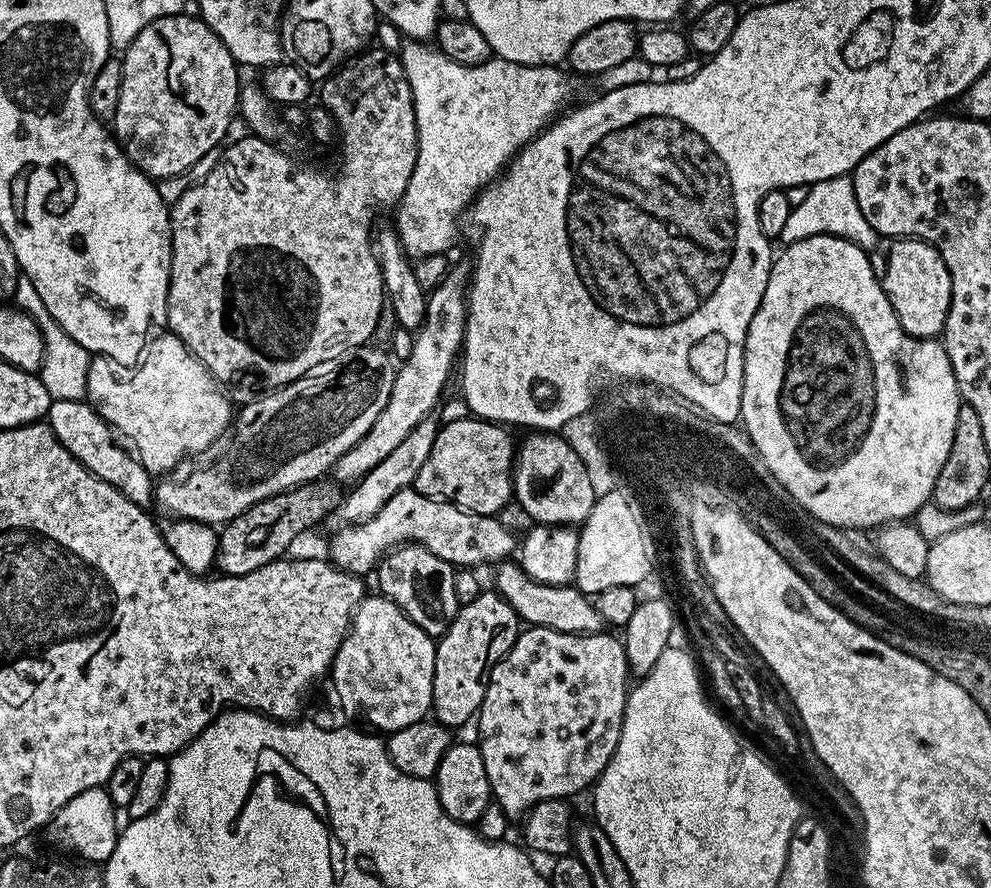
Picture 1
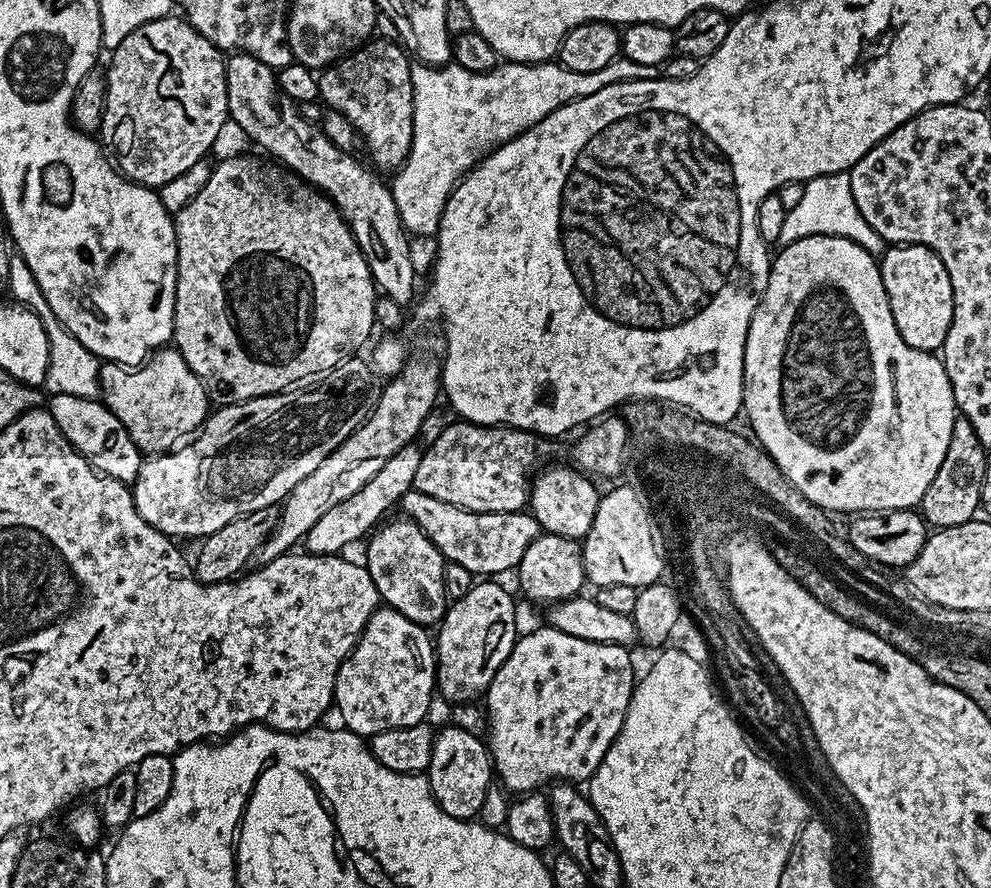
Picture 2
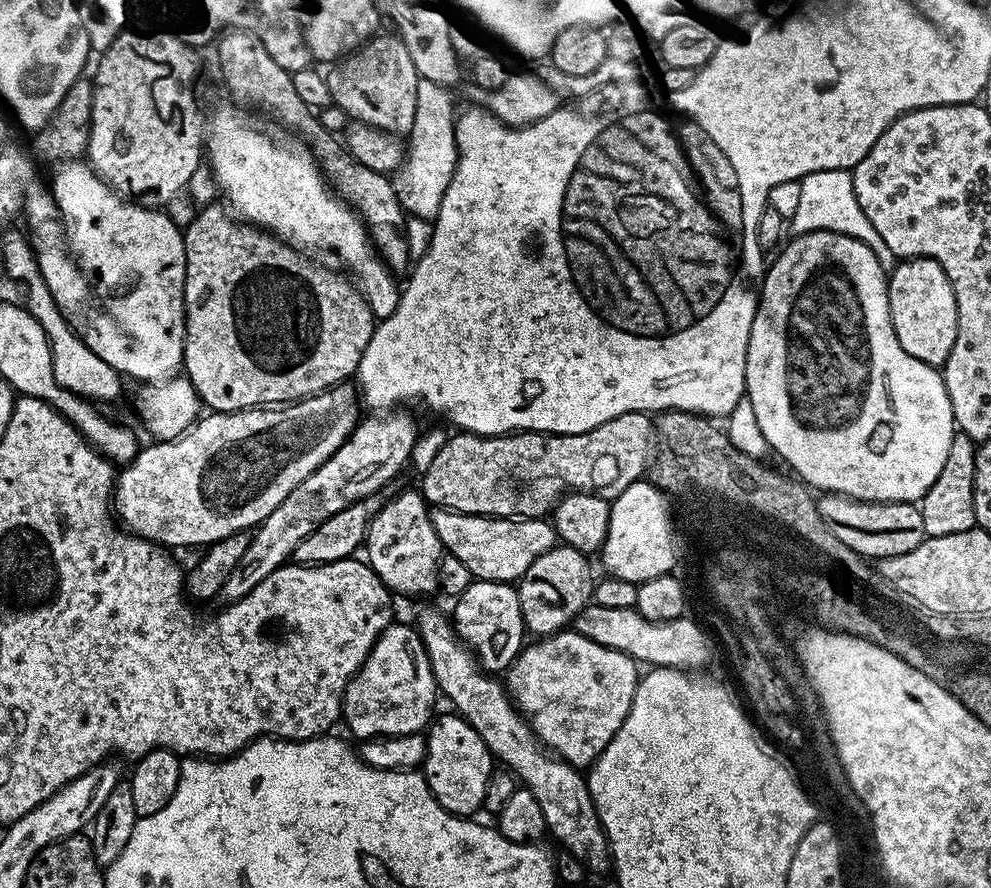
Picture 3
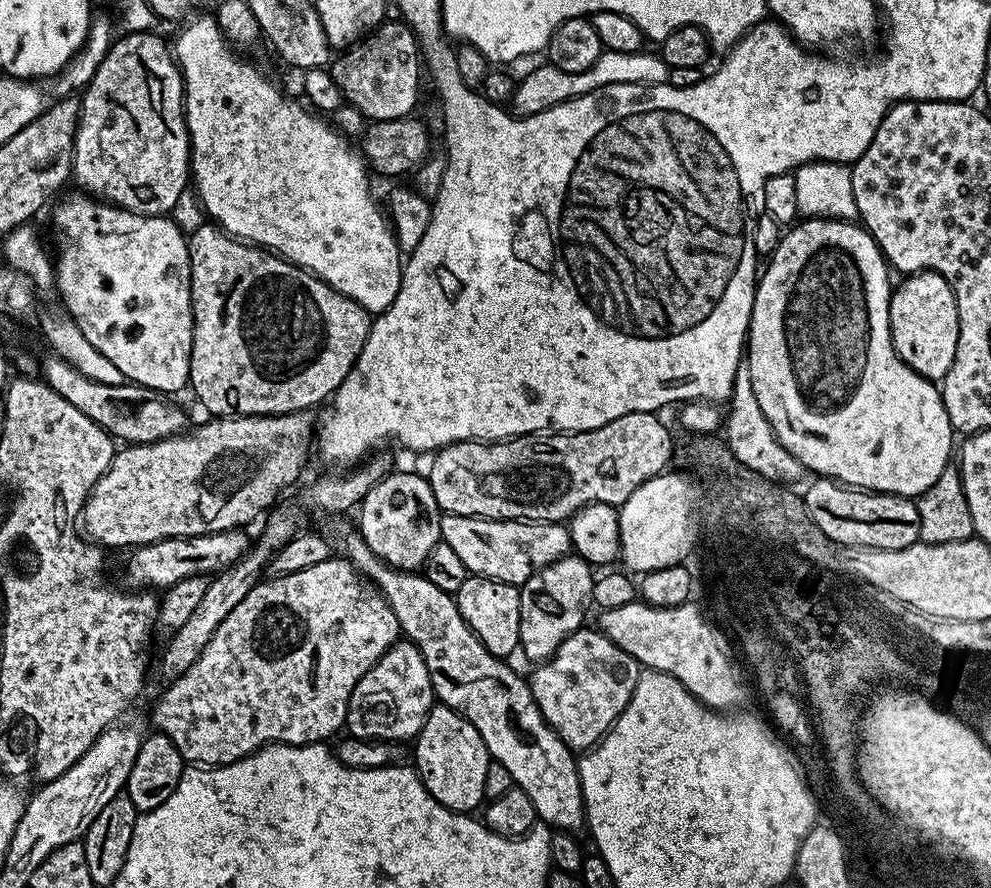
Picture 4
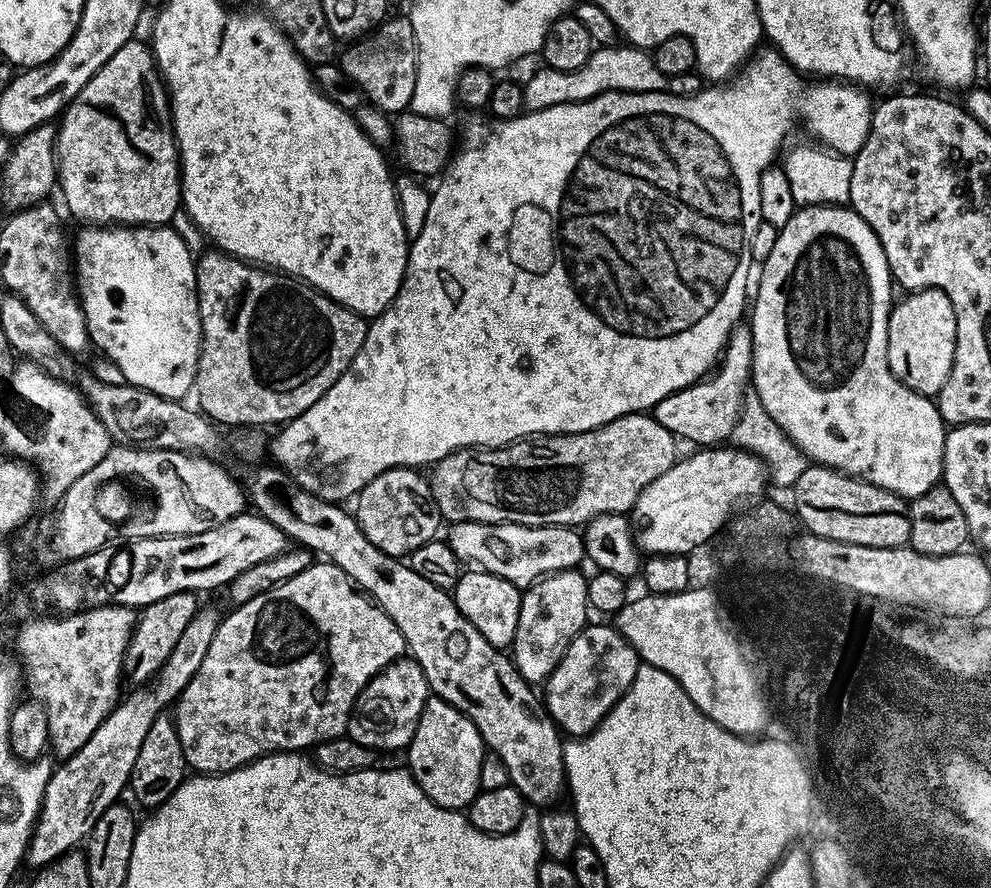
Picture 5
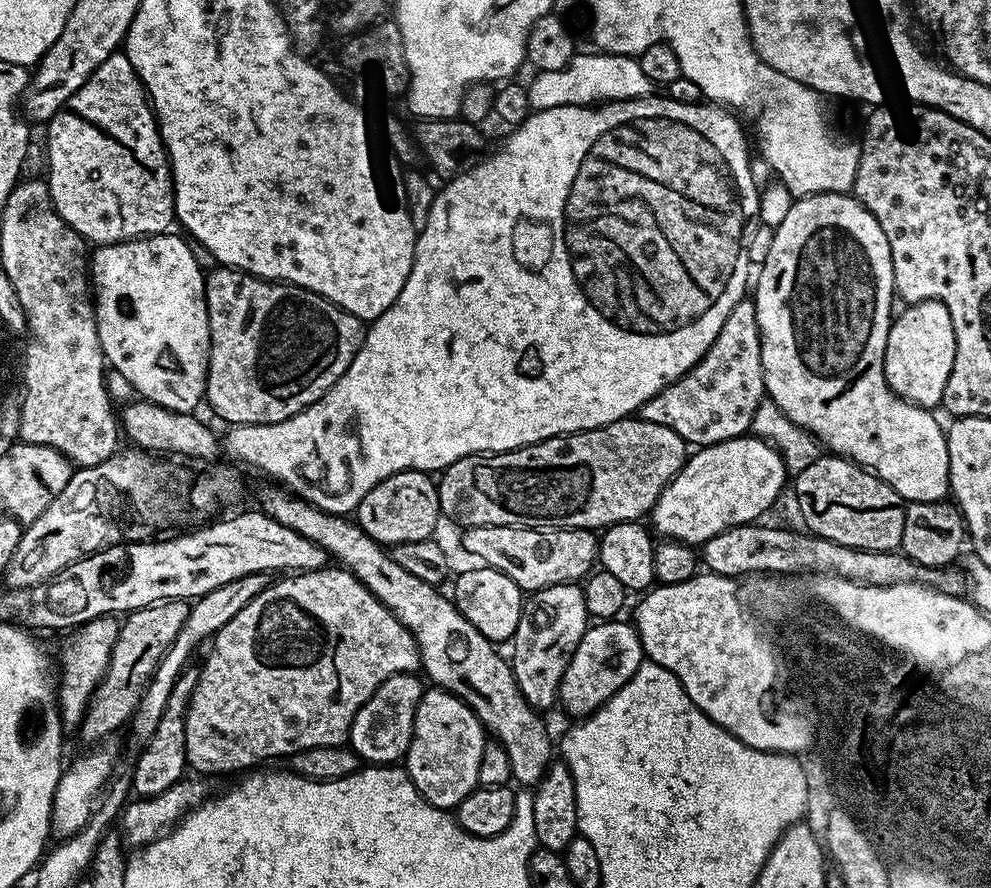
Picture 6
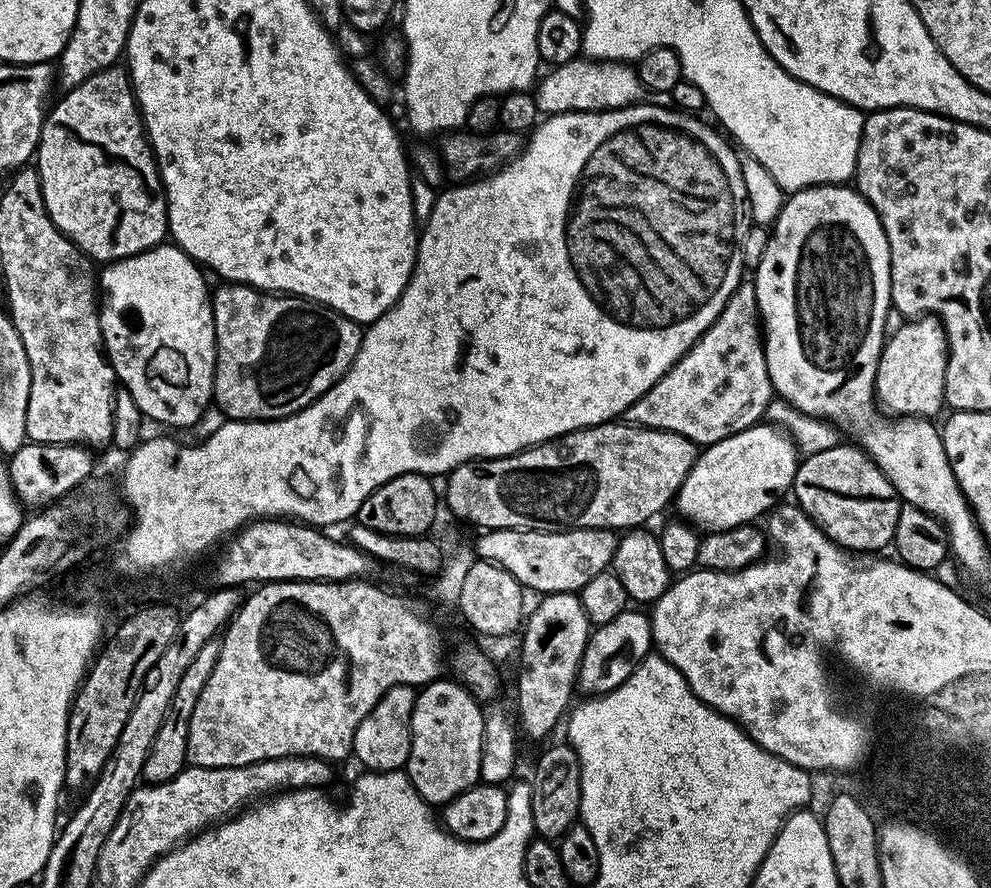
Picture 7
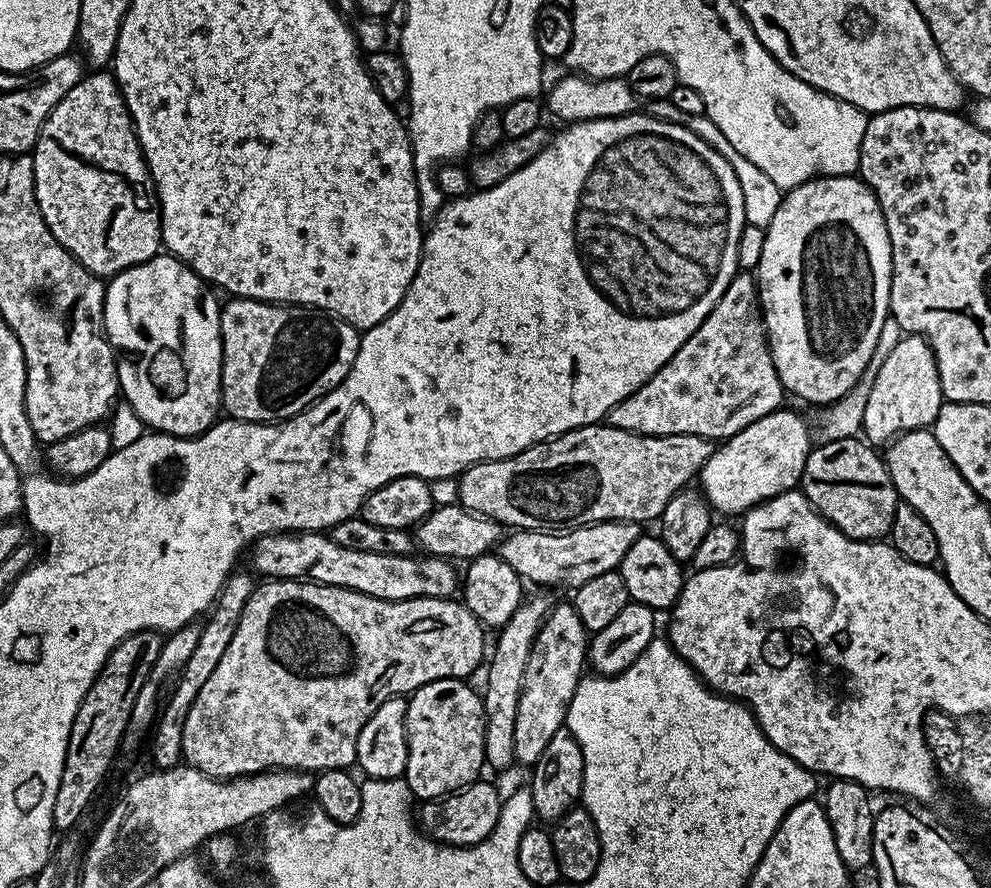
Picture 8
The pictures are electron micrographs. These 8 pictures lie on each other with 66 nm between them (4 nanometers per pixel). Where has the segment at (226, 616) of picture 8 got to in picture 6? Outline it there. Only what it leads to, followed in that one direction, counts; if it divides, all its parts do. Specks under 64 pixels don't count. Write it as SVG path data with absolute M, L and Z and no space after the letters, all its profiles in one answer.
M189 666L174 682L174 690L170 690L170 698L166 698L166 710L162 710L162 718L154 729L154 734L139 749L140 757L136 765L130 769L132 778L131 791L137 797L157 796L162 790L170 790L179 780L185 779L188 759L186 758L186 714L190 706L190 698L200 681L200 668Z

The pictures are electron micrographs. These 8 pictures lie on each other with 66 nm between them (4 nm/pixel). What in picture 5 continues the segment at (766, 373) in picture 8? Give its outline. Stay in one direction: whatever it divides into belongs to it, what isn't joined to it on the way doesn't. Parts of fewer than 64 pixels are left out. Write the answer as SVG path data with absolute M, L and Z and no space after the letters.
M741 322L733 328L728 335L728 342L724 345L724 355L719 361L718 370L713 371L707 378L699 380L696 384L691 384L689 388L678 390L662 402L658 402L654 409L656 421L666 430L670 430L672 435L681 441L689 440L692 446L720 446L731 437L735 424L743 412L744 396L750 389L752 379L752 329L747 323Z

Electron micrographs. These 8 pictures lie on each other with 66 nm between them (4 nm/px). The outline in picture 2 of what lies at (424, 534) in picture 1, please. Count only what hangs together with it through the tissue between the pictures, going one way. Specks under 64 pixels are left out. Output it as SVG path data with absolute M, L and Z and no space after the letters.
M415 490L405 494L402 501L403 515L413 520L438 546L445 561L466 566L480 578L496 578L499 572L519 569L526 546L541 535L540 524L527 511L519 512L468 512L465 508L450 506Z

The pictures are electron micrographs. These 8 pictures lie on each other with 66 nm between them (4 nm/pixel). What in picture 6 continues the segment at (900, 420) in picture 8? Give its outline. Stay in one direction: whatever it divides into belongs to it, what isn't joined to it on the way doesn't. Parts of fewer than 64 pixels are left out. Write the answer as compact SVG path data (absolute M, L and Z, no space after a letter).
M923 300L917 304L907 305L905 312L893 319L884 351L884 377L890 390L896 396L916 404L919 408L935 409L944 399L946 382L950 378L950 370L954 366L956 339L954 338L954 322L950 318L950 310L941 300Z

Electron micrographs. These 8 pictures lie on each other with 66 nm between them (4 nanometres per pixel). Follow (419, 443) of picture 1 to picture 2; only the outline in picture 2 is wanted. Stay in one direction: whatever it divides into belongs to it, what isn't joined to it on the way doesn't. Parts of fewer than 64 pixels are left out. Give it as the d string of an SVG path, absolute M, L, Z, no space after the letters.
M410 443L398 450L398 454L394 454L394 458L390 458L386 466L382 466L382 470L378 470L378 474L374 474L374 478L370 478L362 490L358 490L358 494L350 494L350 498L338 502L338 506L330 506L330 510L326 510L326 514L322 514L322 518L318 518L318 522L314 522L308 531L307 551L312 554L340 554L355 540L363 541L389 515L387 512L395 504L397 507L406 493L413 491L414 474L418 474L422 455L421 449L416 447L415 443Z

